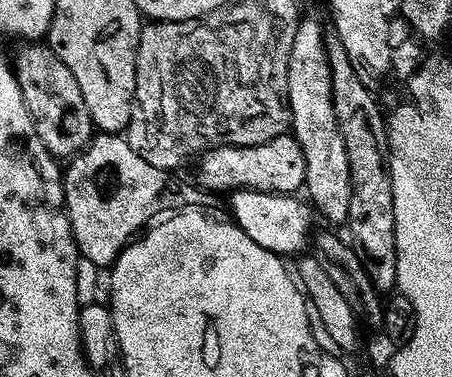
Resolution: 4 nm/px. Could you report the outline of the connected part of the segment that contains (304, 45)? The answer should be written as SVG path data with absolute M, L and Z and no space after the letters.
M304 18L297 29L297 37L293 41L293 53L289 57L289 101L291 102L291 125L295 139L301 145L301 149L305 153L305 165L307 166L307 186L306 194L311 194L310 202L313 204L314 210L319 211L331 223L346 224L349 219L350 205L353 200L353 181L350 179L349 157L346 155L345 141L342 139L341 129L338 127L337 113L334 112L334 95L333 95L333 77L330 71L330 61L327 56L327 40L328 36L323 35L323 27L315 19Z

